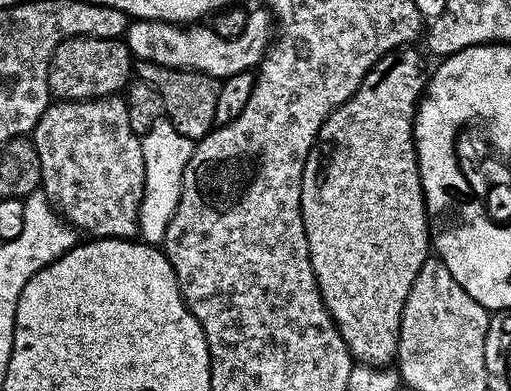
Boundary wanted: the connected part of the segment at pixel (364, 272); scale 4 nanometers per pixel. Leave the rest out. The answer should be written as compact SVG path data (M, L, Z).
M413 47L395 49L373 64L361 86L355 91L355 95L342 103L323 123L317 141L314 143L307 163L303 167L301 214L303 215L303 227L307 235L311 267L315 271L315 279L323 303L332 315L343 343L349 349L354 362L362 365L385 367L396 358L403 305L407 303L407 295L411 292L411 285L415 283L415 277L419 275L419 267L423 267L425 260L431 256L429 214L425 212L425 192L423 191L421 172L417 162L417 141L413 138L413 121L417 118L417 107L427 84L427 69L425 73L425 61L415 50L416 48Z

